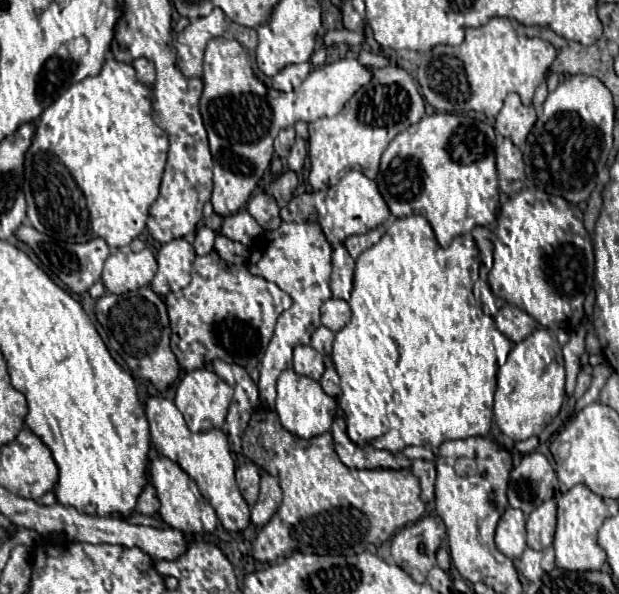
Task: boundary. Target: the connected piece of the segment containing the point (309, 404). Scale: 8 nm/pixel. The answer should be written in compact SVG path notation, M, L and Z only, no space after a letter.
M286 369L278 377L276 413L278 413L284 429L288 429L292 435L302 437L302 439L312 439L312 437L318 437L318 435L330 431L332 419L336 415L336 399L326 395L318 381L304 377L304 375L296 375L292 369Z

